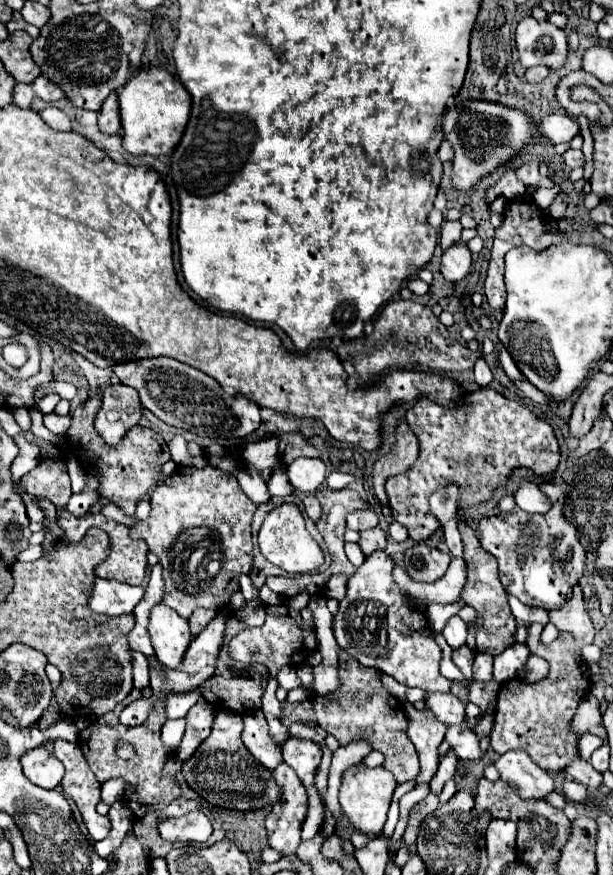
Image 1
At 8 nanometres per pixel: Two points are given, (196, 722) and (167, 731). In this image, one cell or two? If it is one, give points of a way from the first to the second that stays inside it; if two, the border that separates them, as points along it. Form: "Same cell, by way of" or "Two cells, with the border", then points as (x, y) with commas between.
Two cells, with the border (176, 752), (176, 750), (179, 748), (179, 745), (181, 745), (183, 735), (185, 735), (185, 729), (187, 727), (187, 721), (185, 718)

